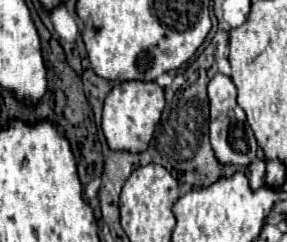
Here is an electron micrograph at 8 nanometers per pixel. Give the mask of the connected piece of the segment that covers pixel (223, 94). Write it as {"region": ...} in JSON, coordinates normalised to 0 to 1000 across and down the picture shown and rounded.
{"region":[[[756,302],[728,351],[721,351],[721,401],[728,401],[728,574],[735,574],[735,607],[749,624],[749,649],[770,682],[861,682],[895,649],[895,583],[882,541],[861,517],[854,467],[847,450],[826,434],[819,417],[826,368],[812,351],[812,335],[777,310]]]}

